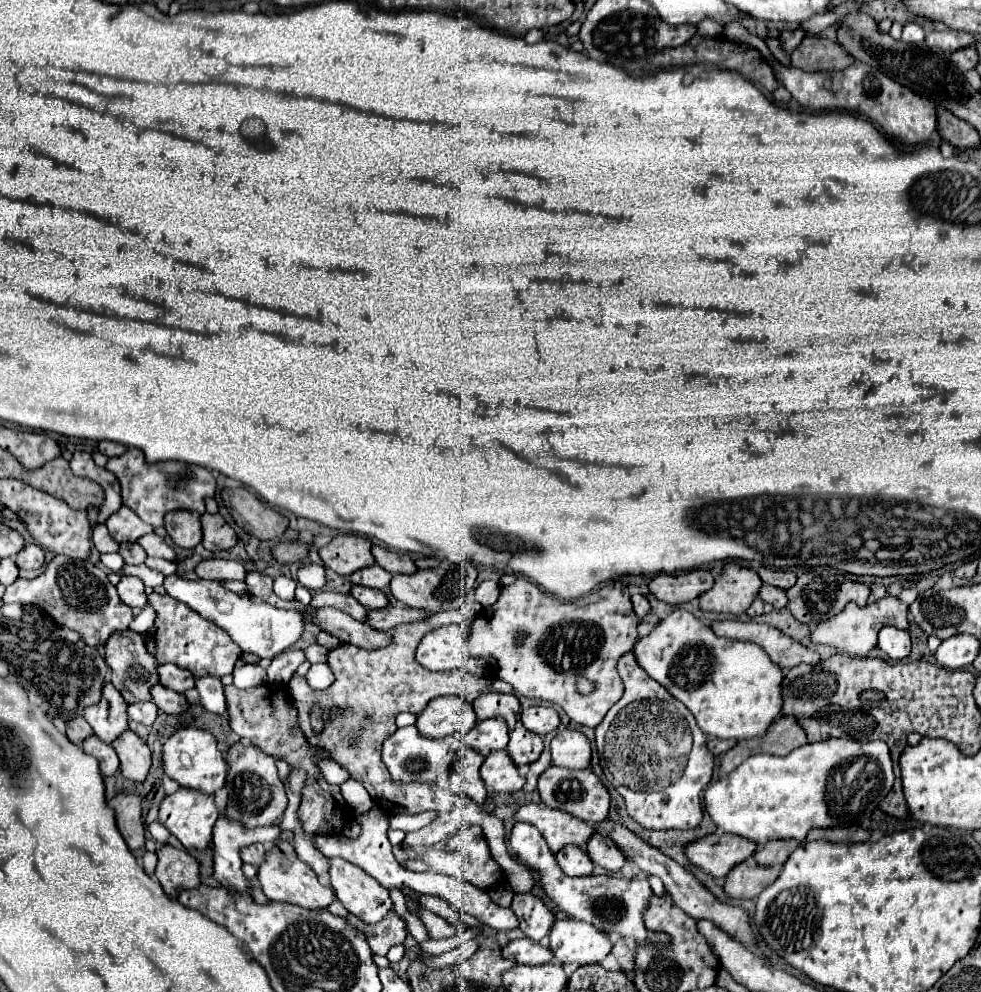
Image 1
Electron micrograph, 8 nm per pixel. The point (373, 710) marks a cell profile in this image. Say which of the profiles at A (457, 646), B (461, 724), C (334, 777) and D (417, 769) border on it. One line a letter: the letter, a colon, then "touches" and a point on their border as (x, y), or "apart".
A: touches (420, 642)
B: touches (434, 698)
C: touches (341, 767)
D: touches (388, 768)

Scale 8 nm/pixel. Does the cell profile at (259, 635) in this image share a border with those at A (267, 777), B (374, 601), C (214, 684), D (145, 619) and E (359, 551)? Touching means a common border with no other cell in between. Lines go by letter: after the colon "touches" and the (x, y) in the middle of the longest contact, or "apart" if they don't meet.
A: apart
B: apart
C: apart
D: apart
E: apart

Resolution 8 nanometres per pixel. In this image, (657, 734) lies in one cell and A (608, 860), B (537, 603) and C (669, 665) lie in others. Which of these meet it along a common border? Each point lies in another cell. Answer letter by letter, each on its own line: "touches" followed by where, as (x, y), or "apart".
A: apart
B: touches (622, 683)
C: touches (655, 679)

